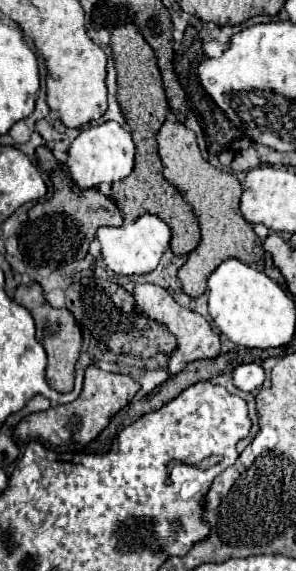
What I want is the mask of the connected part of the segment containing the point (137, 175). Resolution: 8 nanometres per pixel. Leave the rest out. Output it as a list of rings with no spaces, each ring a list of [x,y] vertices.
[[[133,23],[119,25],[111,33],[111,53],[117,69],[117,103],[121,113],[131,127],[131,137],[135,139],[135,167],[127,179],[115,181],[111,187],[111,199],[119,207],[125,221],[135,221],[139,215],[151,213],[163,219],[171,227],[171,243],[175,255],[189,255],[201,241],[199,223],[191,207],[185,203],[181,193],[163,177],[163,165],[157,155],[155,135],[167,115],[167,97],[161,87],[161,75],[157,69],[157,59],[153,49],[147,45],[143,35]]]

